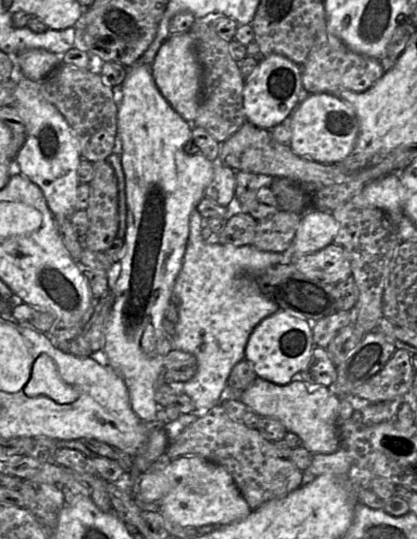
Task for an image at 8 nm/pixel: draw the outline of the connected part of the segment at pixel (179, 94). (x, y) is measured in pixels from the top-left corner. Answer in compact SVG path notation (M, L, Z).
M189 32L171 35L158 50L151 65L155 84L171 107L187 122L196 118L200 103L201 67L195 40Z

